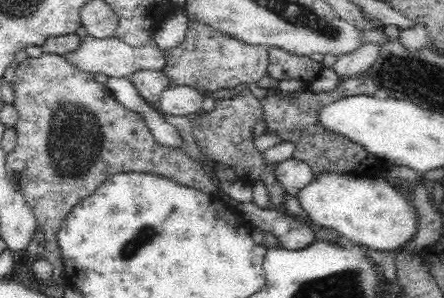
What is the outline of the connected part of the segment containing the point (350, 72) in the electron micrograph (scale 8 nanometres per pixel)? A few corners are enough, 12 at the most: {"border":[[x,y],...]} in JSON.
{"border":[[374,43],[337,55],[327,68],[340,78],[354,78],[378,58]]}

